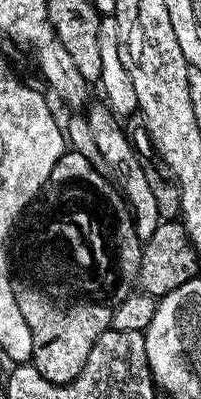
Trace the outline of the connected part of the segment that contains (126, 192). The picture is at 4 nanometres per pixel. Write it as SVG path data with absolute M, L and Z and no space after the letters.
M104 103L90 104L87 116L91 127L91 139L95 139L95 147L99 147L99 155L103 155L107 167L111 167L111 181L128 202L132 212L134 229L138 239L144 243L151 239L158 222L161 221L161 216L159 215L159 207L155 207L155 195L147 183L147 175L143 175L143 167L139 167L139 155L135 155L129 142L126 126L122 124L117 114Z

